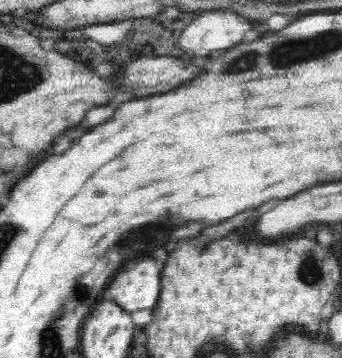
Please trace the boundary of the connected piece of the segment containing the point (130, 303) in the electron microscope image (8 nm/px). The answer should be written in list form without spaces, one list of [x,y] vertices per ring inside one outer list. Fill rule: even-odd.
[[[153,257],[142,258],[118,271],[114,282],[106,288],[109,298],[132,314],[153,309],[161,293],[161,266]]]

